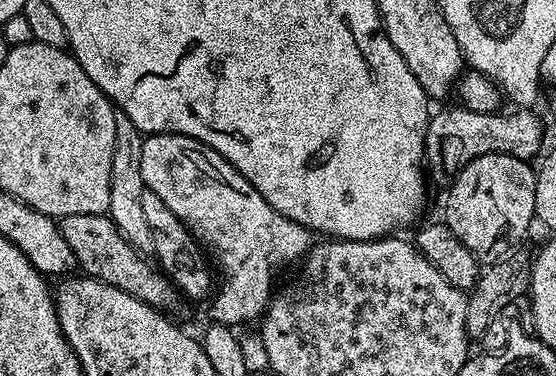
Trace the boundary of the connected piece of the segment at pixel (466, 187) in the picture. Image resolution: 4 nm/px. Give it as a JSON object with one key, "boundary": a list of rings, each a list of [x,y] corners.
{"boundary":[[[489,153],[477,157],[454,176],[449,185],[449,193],[445,196],[445,216],[443,222],[475,254],[482,265],[496,264],[498,260],[506,259],[509,252],[529,232],[529,223],[534,223],[535,217],[535,186],[537,173],[534,165],[528,160],[520,160],[507,153]]]}

